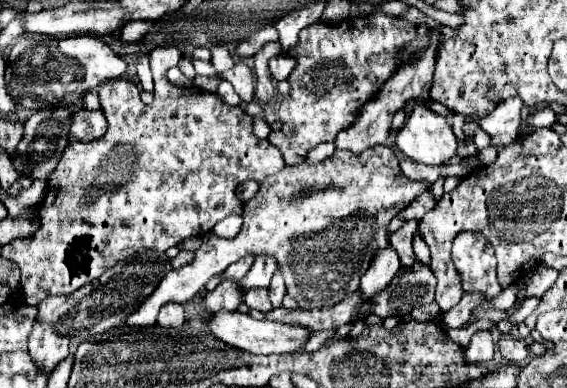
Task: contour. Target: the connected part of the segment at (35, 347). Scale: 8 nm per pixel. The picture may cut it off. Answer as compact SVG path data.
M38 319L34 321L32 333L28 337L28 349L34 361L38 363L38 367L52 371L62 359L66 359L68 343L70 339L64 335L58 335L54 325L42 323Z

